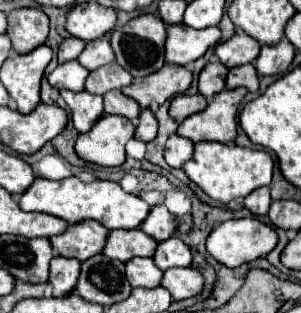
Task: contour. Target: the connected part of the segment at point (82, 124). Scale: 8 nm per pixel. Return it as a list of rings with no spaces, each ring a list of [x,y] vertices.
[[[60,90],[60,96],[70,108],[72,114],[72,124],[78,132],[88,132],[94,122],[104,114],[102,106],[102,96],[94,96],[84,92],[70,92],[70,90]]]

